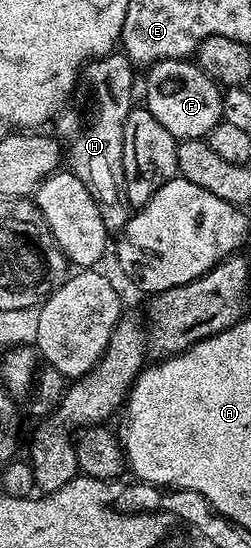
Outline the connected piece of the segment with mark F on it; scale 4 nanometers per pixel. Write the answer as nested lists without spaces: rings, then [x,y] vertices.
[[[163,59],[147,68],[143,106],[177,141],[204,139],[223,120],[224,91],[195,62],[188,59]]]

